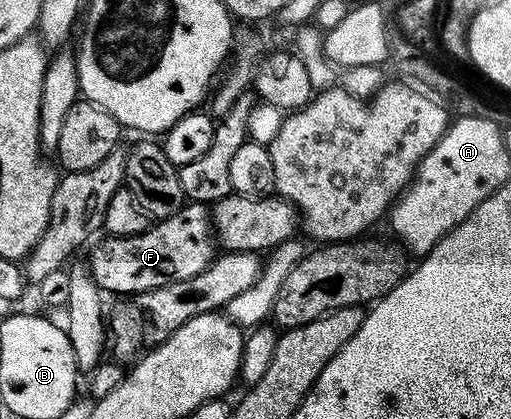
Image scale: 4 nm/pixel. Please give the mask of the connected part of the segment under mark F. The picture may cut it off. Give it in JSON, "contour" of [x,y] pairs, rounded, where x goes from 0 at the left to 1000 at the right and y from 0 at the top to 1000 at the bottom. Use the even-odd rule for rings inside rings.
{"contour":[[[378,482],[366,484],[342,516],[307,527],[284,554],[256,563],[209,561],[205,570],[202,582],[186,587],[172,618],[176,652],[202,699],[233,697],[249,711],[337,673],[360,673],[360,663],[391,654],[423,609],[413,499]]]}

